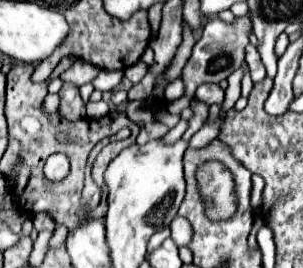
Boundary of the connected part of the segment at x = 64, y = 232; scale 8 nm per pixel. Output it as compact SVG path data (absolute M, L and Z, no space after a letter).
M57 225L55 228L55 233L53 233L51 241L49 241L49 249L59 249L61 245L65 245L67 235L69 235L69 229L67 229L67 227Z

